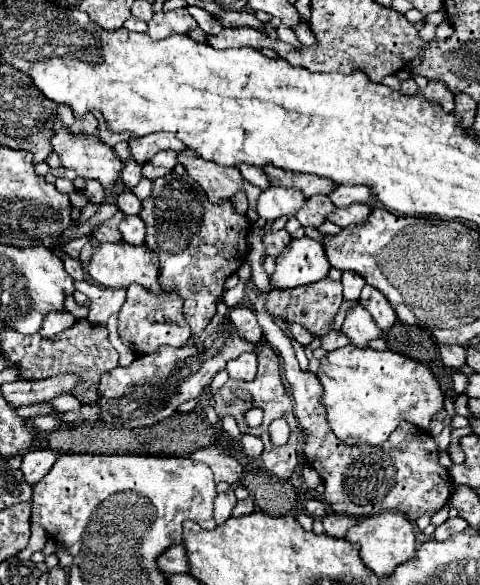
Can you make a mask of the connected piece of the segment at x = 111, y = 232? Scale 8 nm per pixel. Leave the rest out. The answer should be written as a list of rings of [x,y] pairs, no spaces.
[[[116,212],[110,220],[106,220],[104,224],[98,224],[92,228],[92,234],[98,242],[114,242],[114,240],[120,240],[120,232],[116,232],[118,228],[118,222],[124,218],[122,212]]]

